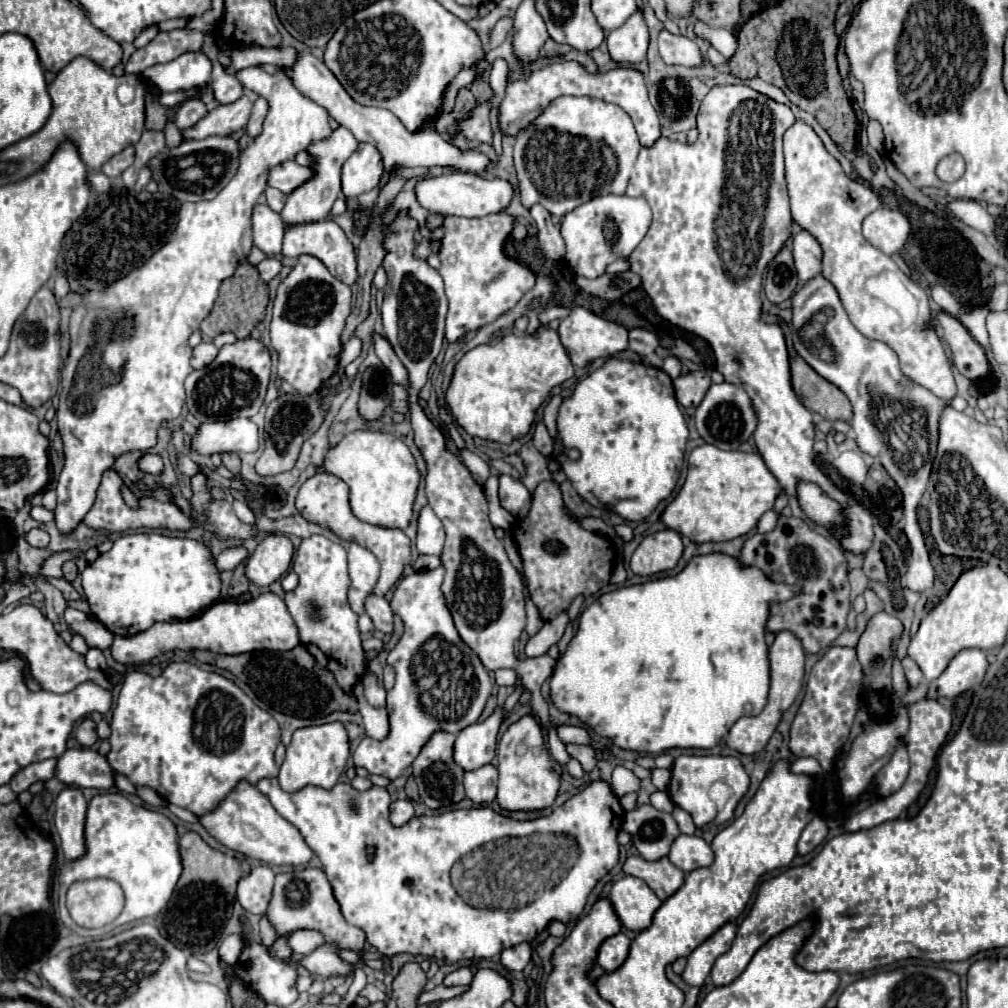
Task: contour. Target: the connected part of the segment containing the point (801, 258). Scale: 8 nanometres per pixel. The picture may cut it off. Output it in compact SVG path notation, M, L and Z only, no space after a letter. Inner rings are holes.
M801 230L797 236L793 236L793 258L803 284L821 274L821 246L807 230Z

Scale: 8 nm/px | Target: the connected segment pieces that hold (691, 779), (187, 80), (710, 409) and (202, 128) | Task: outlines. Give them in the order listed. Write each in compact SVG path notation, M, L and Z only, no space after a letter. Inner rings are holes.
M683 754L673 764L667 794L675 806L683 808L685 812L689 812L693 816L697 828L705 828L707 824L711 824L717 818L717 806L709 798L709 788L717 780L729 784L737 792L741 790L739 794L745 794L749 788L749 774L745 772L741 760L735 756L689 756L689 754Z
M185 52L167 64L155 64L141 72L141 78L149 84L155 84L161 92L177 92L193 86L203 86L211 82L211 60L203 52Z
M721 382L721 384L711 384L703 402L697 406L695 426L707 444L713 444L721 450L737 450L753 436L757 428L757 416L751 398L743 388L731 382Z
M241 96L237 102L227 106L217 106L205 118L201 118L193 128L181 132L185 140L203 140L207 136L229 136L247 126L253 102Z

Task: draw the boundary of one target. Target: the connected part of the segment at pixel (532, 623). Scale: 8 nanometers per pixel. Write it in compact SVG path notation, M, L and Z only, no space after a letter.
M527 600L527 602L525 602L525 608L527 608L527 626L525 626L525 630L527 630L527 634L529 634L529 636L533 636L533 634L537 634L537 632L541 630L543 620L541 620L539 610L535 608L535 604L533 604L531 600Z

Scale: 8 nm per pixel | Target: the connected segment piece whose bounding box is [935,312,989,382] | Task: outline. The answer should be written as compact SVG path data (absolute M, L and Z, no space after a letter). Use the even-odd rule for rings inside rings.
M939 312L935 320L941 324L941 328L945 332L945 340L955 358L955 368L971 382L987 376L989 360L987 360L983 348L971 338L969 330L961 324L961 320L957 320L955 316L951 316L947 312Z

